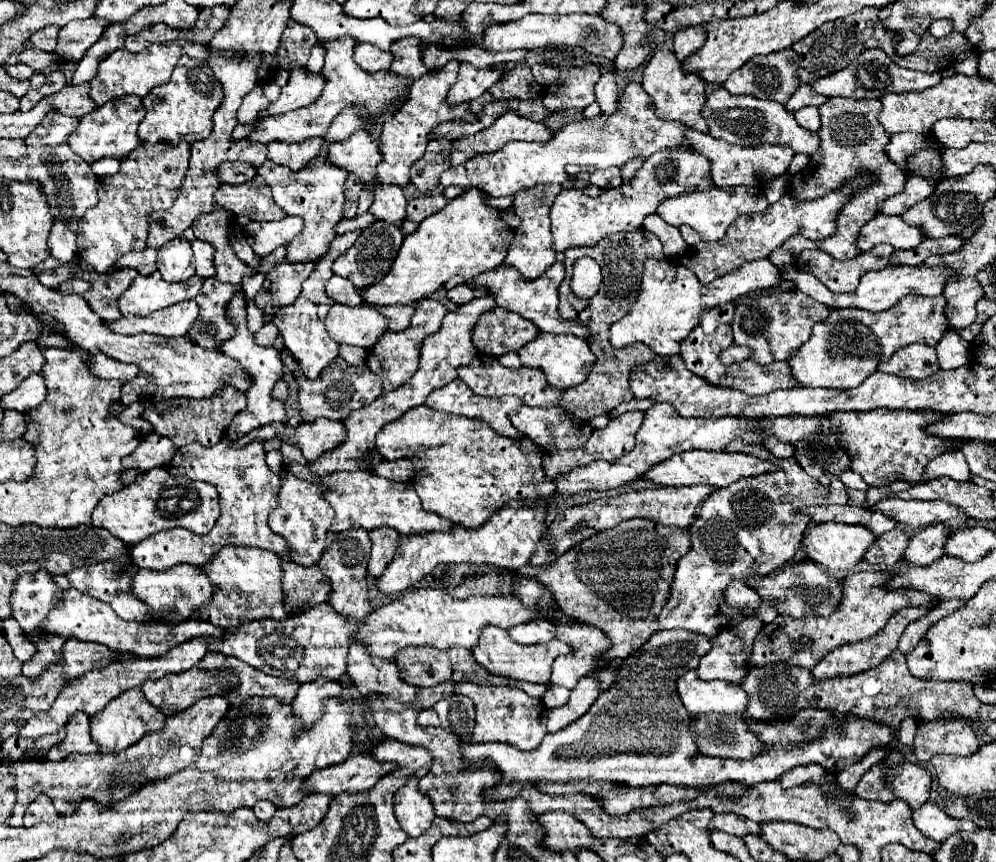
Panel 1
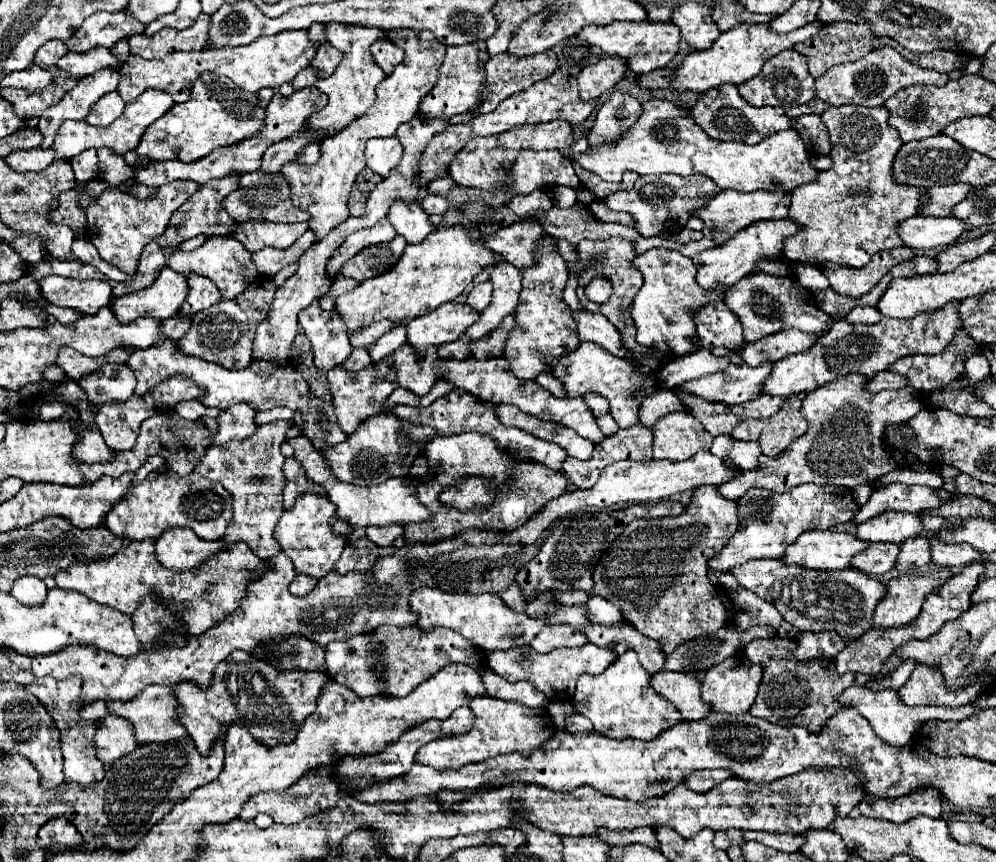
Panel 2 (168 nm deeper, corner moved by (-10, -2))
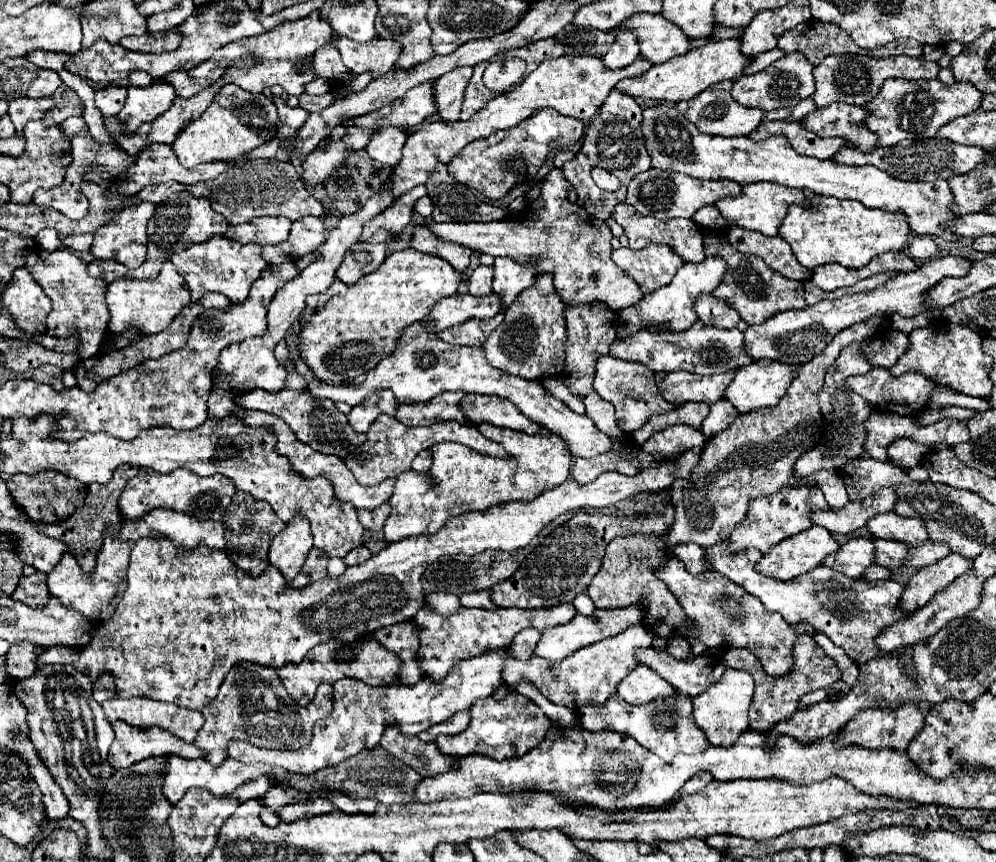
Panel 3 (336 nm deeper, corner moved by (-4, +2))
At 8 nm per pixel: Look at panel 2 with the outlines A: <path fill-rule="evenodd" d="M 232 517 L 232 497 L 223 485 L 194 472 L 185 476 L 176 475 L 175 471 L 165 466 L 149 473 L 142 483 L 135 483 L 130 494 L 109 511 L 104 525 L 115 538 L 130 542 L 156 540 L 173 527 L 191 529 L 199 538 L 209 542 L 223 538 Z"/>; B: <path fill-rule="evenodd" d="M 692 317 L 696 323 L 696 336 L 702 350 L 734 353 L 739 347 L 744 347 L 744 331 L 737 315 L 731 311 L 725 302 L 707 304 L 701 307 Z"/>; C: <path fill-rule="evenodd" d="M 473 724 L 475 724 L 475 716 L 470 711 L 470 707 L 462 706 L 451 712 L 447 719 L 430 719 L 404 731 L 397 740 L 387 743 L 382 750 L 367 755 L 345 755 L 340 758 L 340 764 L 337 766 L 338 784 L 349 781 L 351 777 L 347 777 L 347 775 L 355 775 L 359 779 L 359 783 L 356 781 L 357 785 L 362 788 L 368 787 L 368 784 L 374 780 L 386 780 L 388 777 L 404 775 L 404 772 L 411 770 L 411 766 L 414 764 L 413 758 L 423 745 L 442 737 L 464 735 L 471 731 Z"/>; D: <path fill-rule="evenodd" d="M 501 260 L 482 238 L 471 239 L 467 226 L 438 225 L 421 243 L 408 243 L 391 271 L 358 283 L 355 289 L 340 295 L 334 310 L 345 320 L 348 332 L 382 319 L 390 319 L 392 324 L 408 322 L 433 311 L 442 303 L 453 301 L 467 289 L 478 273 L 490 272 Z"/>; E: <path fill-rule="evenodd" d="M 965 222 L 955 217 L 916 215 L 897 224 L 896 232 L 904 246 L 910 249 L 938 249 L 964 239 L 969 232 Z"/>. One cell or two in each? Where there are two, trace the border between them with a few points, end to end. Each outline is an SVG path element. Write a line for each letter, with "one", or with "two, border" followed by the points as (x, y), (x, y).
A: one
B: one
C: one
D: one
E: one

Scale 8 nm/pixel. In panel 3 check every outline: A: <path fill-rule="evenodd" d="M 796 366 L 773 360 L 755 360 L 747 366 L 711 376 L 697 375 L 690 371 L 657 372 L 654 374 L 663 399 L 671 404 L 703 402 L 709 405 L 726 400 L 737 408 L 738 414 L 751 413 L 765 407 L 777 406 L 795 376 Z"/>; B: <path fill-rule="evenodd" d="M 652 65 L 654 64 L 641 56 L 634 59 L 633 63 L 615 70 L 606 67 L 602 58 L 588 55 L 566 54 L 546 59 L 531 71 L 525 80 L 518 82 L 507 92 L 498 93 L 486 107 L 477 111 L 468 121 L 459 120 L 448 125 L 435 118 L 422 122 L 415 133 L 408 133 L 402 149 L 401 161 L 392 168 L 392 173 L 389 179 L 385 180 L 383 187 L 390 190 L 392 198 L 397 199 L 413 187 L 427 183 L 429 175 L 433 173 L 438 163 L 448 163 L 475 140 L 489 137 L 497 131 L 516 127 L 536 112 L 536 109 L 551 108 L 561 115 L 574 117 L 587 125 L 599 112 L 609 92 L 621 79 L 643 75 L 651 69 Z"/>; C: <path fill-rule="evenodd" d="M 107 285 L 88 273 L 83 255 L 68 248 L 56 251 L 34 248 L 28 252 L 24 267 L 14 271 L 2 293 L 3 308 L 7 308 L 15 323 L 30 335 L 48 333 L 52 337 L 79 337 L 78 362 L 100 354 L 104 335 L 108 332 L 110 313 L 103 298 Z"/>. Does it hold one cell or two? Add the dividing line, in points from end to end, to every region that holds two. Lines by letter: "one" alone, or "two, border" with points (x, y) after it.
A: two, border (738, 370), (724, 388), (724, 392), (721, 395), (722, 399)
B: one
C: two, border (24, 265), (51, 303), (51, 308), (45, 319), (46, 331)

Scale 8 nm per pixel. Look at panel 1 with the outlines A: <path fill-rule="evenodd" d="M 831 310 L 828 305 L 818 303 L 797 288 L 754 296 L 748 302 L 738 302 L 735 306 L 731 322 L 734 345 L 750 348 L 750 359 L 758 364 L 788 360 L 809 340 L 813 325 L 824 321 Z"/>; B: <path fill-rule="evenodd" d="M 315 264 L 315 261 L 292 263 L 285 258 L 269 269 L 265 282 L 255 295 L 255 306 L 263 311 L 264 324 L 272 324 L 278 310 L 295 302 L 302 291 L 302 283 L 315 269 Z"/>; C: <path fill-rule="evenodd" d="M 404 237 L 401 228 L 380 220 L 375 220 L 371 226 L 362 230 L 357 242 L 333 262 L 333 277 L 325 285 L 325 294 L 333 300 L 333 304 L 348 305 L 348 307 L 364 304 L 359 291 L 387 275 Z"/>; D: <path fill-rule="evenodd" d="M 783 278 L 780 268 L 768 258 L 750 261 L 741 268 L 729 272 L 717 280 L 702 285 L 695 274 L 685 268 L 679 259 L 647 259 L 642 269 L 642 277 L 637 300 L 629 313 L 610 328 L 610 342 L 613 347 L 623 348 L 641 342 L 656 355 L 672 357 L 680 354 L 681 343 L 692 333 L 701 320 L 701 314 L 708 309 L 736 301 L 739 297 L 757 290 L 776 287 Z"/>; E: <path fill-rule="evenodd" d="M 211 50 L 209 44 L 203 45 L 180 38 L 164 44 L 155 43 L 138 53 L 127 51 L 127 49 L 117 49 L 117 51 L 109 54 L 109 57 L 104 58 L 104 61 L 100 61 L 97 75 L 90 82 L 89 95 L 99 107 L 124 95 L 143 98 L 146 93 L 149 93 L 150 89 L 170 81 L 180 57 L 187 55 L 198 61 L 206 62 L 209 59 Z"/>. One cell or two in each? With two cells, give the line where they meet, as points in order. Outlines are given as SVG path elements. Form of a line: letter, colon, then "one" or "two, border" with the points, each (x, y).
A: one
B: one
C: two, border (333, 274), (346, 278), (358, 291)
D: one
E: one

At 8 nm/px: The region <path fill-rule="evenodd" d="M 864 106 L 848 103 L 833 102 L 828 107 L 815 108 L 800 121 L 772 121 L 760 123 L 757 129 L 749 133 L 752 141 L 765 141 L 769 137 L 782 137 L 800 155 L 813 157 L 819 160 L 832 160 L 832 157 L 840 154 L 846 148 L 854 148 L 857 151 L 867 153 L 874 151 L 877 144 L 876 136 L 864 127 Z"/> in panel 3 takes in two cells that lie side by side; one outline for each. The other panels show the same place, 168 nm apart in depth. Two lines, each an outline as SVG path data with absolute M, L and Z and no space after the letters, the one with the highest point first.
M833 102L828 107L815 108L801 120L801 125L817 137L845 138L853 143L854 149L867 153L874 151L877 139L864 127L866 114L864 106Z
M772 121L760 123L749 133L752 141L765 141L769 137L782 137L800 155L819 160L832 160L846 148L854 148L853 143L841 137L821 138L806 131L800 121Z

